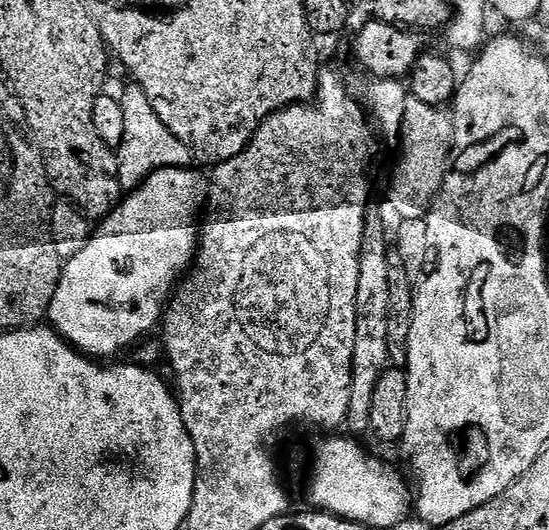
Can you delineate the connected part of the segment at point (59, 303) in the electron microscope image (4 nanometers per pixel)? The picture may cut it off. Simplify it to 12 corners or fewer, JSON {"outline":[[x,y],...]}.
{"outline":[[161,168],[62,265],[49,327],[118,358],[193,265],[205,175]]}

